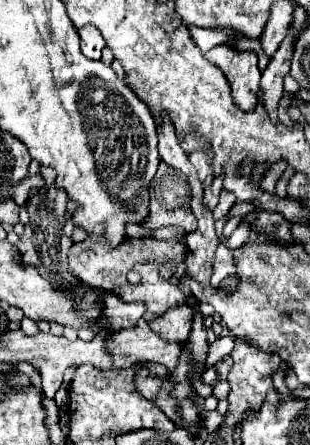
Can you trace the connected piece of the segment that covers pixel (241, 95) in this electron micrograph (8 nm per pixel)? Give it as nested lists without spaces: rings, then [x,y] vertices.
[[[217,45],[205,57],[225,73],[231,85],[233,101],[239,103],[239,107],[245,111],[253,109],[257,103],[261,77],[261,71],[257,67],[257,53],[235,51],[227,45]]]

